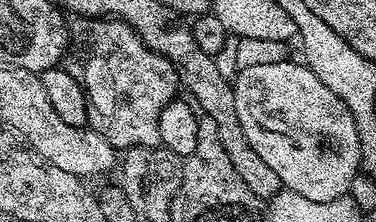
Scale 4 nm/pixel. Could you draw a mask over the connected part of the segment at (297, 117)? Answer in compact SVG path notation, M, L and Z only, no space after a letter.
M285 59L263 63L236 73L234 103L238 123L242 123L246 139L250 139L250 147L254 147L258 156L274 170L283 188L314 203L330 203L349 196L351 181L360 173L360 132L346 103L342 103L342 99L338 99L338 95L334 95L334 91L330 91L330 87L326 87L326 83L322 83L322 79L318 79L307 65L296 61Z

